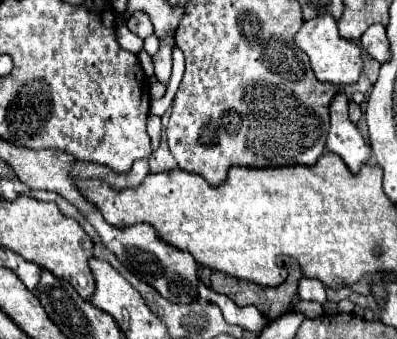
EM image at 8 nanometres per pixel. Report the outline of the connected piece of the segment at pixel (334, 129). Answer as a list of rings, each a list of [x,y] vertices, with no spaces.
[[[335,93],[331,99],[331,129],[327,135],[327,149],[337,153],[351,171],[359,171],[359,167],[369,161],[371,149],[365,145],[355,123],[349,121],[347,103],[349,99],[345,93]]]

